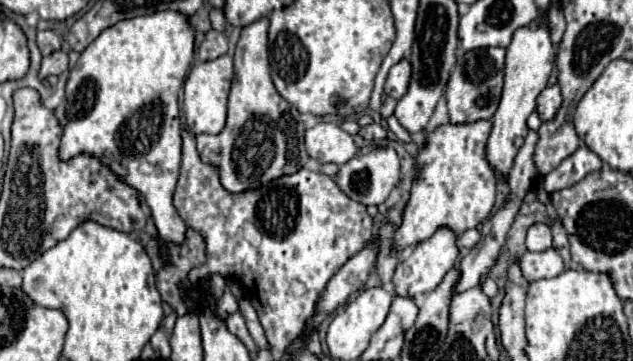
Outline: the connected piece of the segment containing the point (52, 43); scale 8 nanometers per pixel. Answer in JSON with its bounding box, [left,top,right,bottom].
[38,31,62,55]

